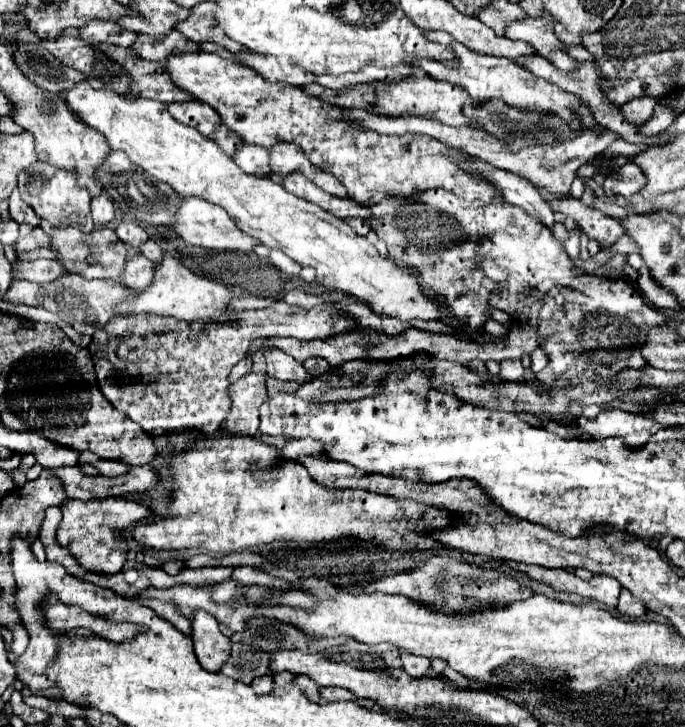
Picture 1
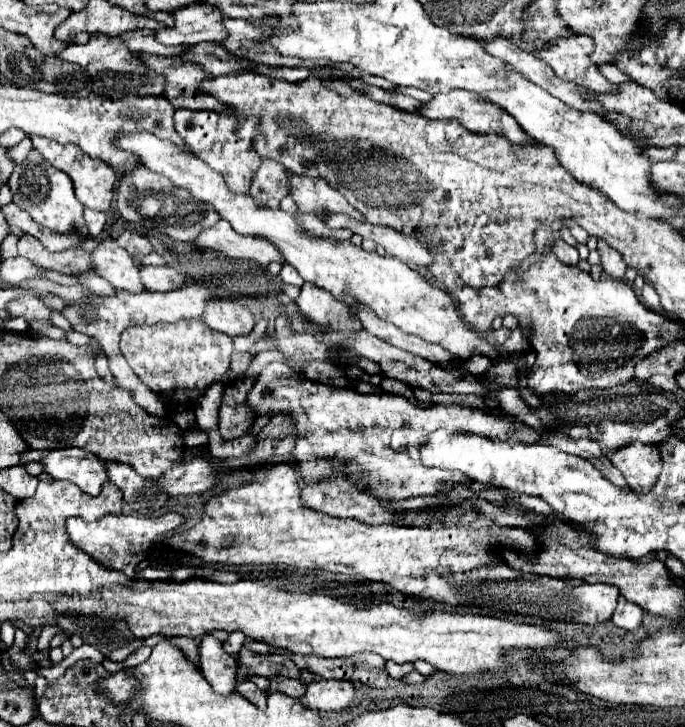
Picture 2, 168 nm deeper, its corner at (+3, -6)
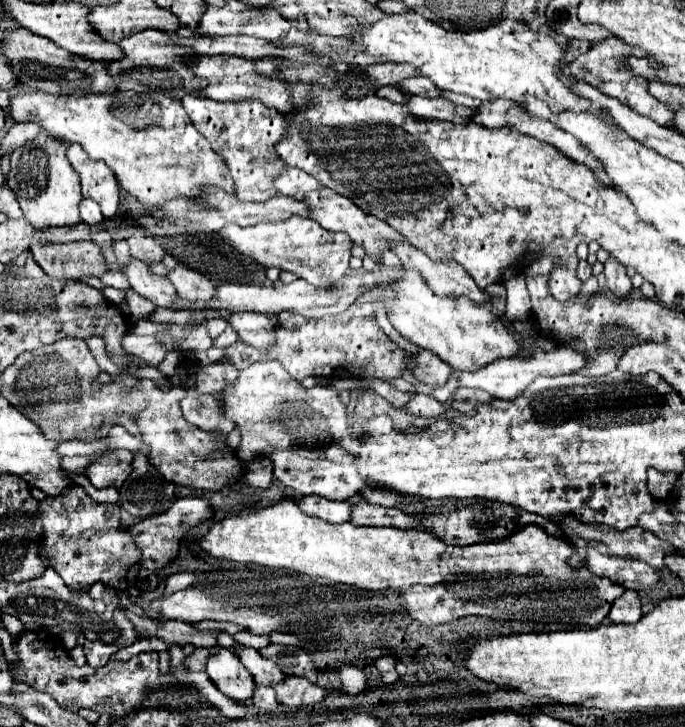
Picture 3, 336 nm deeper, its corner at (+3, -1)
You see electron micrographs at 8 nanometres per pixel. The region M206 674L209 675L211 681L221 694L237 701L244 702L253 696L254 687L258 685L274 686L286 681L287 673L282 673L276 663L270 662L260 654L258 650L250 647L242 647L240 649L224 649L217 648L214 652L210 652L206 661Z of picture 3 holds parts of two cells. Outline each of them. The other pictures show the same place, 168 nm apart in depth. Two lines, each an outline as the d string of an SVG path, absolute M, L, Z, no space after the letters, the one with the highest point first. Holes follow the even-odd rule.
M219 647L210 652L204 671L221 694L237 702L244 702L253 696L254 679L234 649Z
M242 647L235 649L235 652L247 671L251 673L255 684L274 686L288 678L287 673L282 673L281 669L276 667L276 663L270 662L269 658L262 656L258 650Z

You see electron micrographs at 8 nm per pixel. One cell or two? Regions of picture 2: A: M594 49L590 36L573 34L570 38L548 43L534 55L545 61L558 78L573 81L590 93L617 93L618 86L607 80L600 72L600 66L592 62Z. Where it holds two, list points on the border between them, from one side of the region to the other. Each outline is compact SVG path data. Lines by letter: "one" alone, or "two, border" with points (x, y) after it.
A: one

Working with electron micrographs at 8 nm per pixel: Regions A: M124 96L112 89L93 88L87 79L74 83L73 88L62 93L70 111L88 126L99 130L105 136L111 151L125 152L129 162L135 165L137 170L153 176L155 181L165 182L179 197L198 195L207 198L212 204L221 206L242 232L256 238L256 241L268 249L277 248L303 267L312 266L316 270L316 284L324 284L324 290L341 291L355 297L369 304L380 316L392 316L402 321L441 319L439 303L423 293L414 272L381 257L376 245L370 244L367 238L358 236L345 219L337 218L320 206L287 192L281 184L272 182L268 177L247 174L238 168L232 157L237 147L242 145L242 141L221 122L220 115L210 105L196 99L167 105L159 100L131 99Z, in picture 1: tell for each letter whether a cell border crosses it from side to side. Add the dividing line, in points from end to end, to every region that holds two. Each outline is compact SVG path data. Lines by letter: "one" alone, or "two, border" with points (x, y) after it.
A: two, border (167, 105), (167, 110), (175, 118), (210, 137), (231, 157)

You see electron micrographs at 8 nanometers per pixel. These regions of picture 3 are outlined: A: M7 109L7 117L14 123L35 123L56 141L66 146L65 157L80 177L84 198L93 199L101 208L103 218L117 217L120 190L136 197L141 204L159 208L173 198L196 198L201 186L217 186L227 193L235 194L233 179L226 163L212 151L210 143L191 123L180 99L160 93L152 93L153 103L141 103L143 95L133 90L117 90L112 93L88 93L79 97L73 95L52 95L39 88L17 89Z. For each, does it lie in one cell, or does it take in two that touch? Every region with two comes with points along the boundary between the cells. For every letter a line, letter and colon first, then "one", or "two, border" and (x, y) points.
A: two, border (65, 145), (76, 142), (91, 158), (103, 161), (121, 188)

